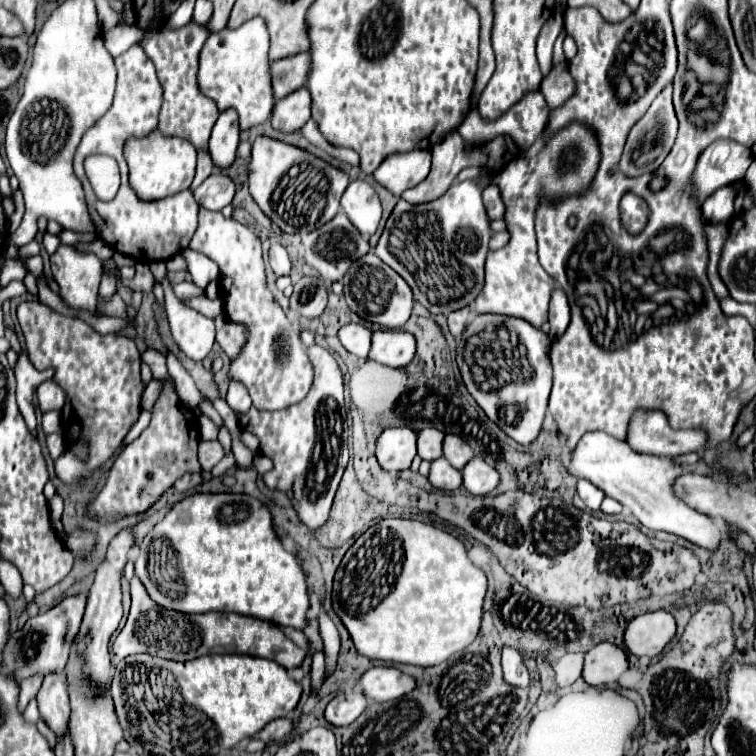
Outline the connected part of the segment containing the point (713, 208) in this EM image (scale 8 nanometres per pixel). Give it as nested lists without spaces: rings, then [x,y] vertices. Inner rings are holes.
[[[737,184],[737,186],[719,188],[717,192],[713,192],[713,196],[709,196],[703,204],[705,220],[709,224],[725,224],[733,216],[733,200],[741,188],[745,186]]]

